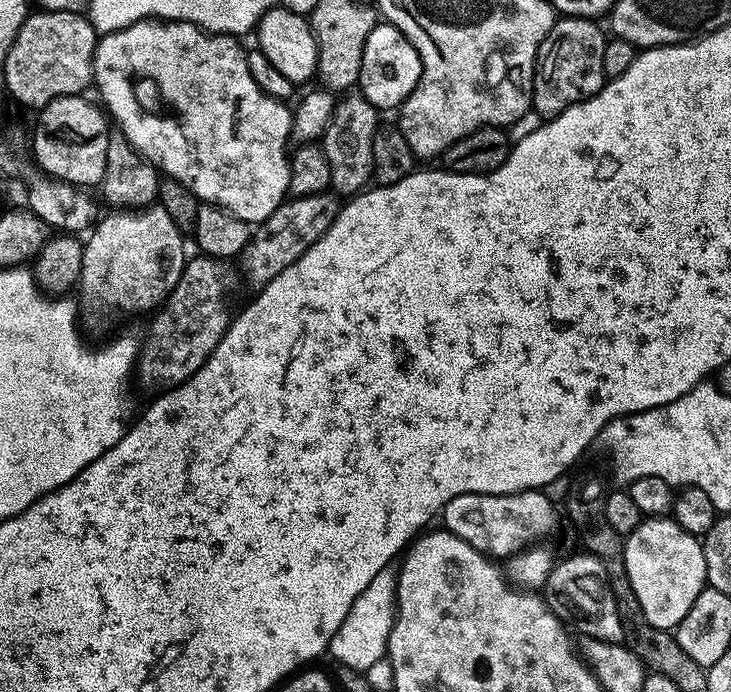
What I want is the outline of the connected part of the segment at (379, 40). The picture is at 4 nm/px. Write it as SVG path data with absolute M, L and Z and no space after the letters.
M377 22L374 30L370 30L370 38L366 38L366 50L362 50L362 70L358 81L358 92L377 108L399 109L404 99L418 86L418 78L422 74L422 62L418 58L418 50L392 24Z

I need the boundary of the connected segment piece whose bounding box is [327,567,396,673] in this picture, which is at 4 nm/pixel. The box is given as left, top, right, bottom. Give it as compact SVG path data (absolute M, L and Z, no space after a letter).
M386 567L378 574L374 574L374 582L370 582L370 586L366 586L366 590L362 590L362 594L358 594L358 598L354 598L354 606L350 606L350 614L346 614L346 622L342 622L342 626L338 626L334 638L330 638L327 655L333 656L337 665L345 664L354 670L365 673L368 667L373 666L374 662L378 662L379 659L386 656L390 630L395 621L396 572L391 567Z

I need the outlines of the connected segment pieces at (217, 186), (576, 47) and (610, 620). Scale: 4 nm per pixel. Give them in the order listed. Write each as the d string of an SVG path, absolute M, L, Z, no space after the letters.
M155 18L140 20L117 32L103 33L97 39L96 53L92 59L92 79L94 88L100 91L99 103L106 109L115 127L167 179L177 180L179 184L186 186L189 192L194 193L197 200L206 204L216 204L231 216L244 220L249 226L258 226L266 218L270 218L270 214L274 214L274 210L278 210L278 206L284 203L289 195L290 147L288 148L288 140L293 139L293 109L285 101L275 100L273 96L266 94L260 89L258 82L254 82L245 49L240 49L240 44L241 41L235 36L206 32L196 24L187 24L181 20L157 20Z
M564 16L546 34L536 55L536 72L532 76L531 111L544 120L553 120L570 106L597 96L604 88L606 77L602 70L602 54L608 40L606 32L595 19L587 16Z
M580 550L577 556L557 559L550 578L542 589L544 601L550 611L563 620L565 625L577 628L581 637L601 640L607 644L618 644L624 638L625 621L618 614L618 602L614 590L608 584L608 575L596 556Z

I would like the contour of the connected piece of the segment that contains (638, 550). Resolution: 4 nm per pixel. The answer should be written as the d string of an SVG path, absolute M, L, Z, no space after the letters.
M644 518L624 542L626 574L638 598L640 615L650 626L674 630L706 587L704 545L671 518Z

